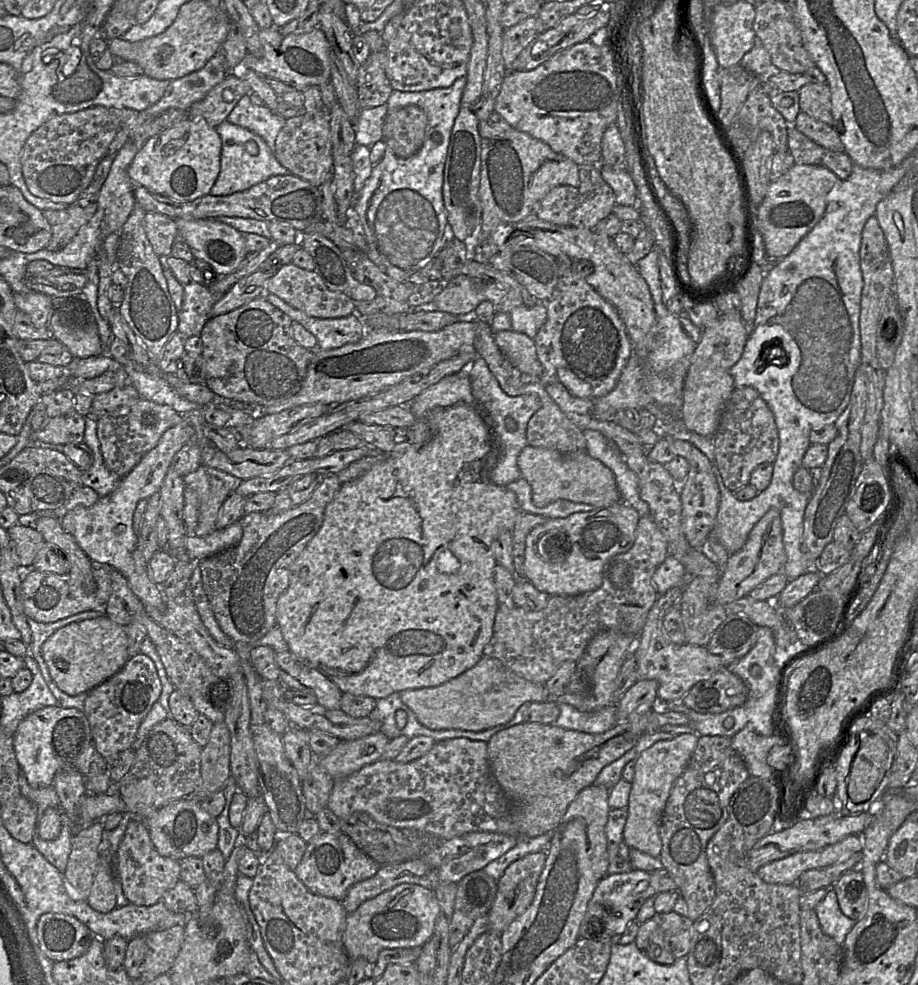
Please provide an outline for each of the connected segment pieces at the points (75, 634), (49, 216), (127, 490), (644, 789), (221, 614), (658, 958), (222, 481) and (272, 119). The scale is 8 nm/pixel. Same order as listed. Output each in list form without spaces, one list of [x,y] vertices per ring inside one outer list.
[[[107,615],[70,623],[58,629],[43,643],[41,652],[53,681],[70,696],[88,693],[122,669],[131,658],[124,626]]]
[[[94,202],[86,207],[74,203],[62,210],[42,210],[52,232],[51,239],[45,249],[50,251],[62,250],[79,229],[90,221],[97,208],[98,204]]]
[[[186,421],[169,428],[160,438],[157,446],[144,455],[141,461],[124,477],[110,494],[100,497],[91,506],[78,506],[60,519],[61,527],[71,534],[77,544],[94,562],[109,564],[127,580],[134,594],[144,606],[165,611],[166,601],[159,586],[149,577],[148,563],[137,549],[138,535],[133,530],[133,515],[137,503],[160,491],[174,455],[194,439],[194,428]]]
[[[679,734],[672,740],[658,741],[644,750],[635,761],[635,773],[628,800],[628,816],[623,842],[652,857],[659,858],[662,843],[659,836],[661,817],[675,781],[685,771],[700,735]]]
[[[326,474],[311,496],[292,509],[278,514],[244,514],[239,519],[243,528],[241,541],[200,561],[204,592],[221,630],[233,640],[234,649],[242,662],[253,725],[264,723],[267,704],[262,694],[262,678],[250,664],[250,651],[272,627],[277,626],[277,600],[289,584],[291,567],[319,531],[325,508],[341,486],[336,474]]]
[[[671,911],[658,916],[658,927],[651,934],[648,945],[642,951],[649,959],[661,965],[671,965],[676,960],[687,957],[693,933],[693,921]]]
[[[205,465],[184,476],[183,480],[185,487],[193,489],[199,499],[198,523],[193,535],[206,536],[216,530],[220,507],[243,480]]]
[[[244,95],[232,109],[226,120],[259,135],[274,153],[275,140],[286,119],[272,112],[267,106],[251,103],[249,95]]]

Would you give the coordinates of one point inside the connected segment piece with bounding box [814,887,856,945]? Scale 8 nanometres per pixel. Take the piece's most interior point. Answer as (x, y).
(833, 922)

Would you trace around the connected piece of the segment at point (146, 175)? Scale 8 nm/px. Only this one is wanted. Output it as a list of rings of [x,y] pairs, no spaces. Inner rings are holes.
[[[191,117],[148,139],[128,168],[135,185],[180,202],[208,195],[221,164],[222,142],[215,127],[204,119]]]

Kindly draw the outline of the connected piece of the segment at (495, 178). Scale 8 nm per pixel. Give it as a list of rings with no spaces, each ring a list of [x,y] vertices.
[[[511,128],[495,138],[482,139],[481,173],[478,195],[482,220],[478,229],[465,241],[467,261],[474,260],[477,248],[501,223],[520,222],[534,214],[536,205],[554,187],[578,187],[579,165],[555,153],[548,144],[528,133]]]

